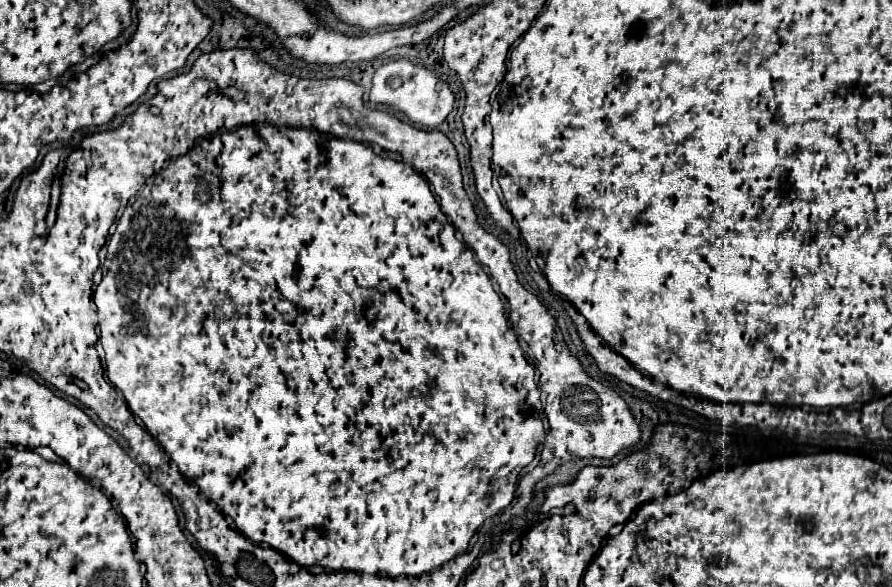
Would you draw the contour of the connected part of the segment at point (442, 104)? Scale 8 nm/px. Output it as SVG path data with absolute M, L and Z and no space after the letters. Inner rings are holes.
M394 60L394 62L382 64L376 70L372 90L370 90L370 102L396 106L412 122L428 126L428 128L438 128L454 108L454 94L448 88L448 84L438 80L430 70L416 66L408 60Z

